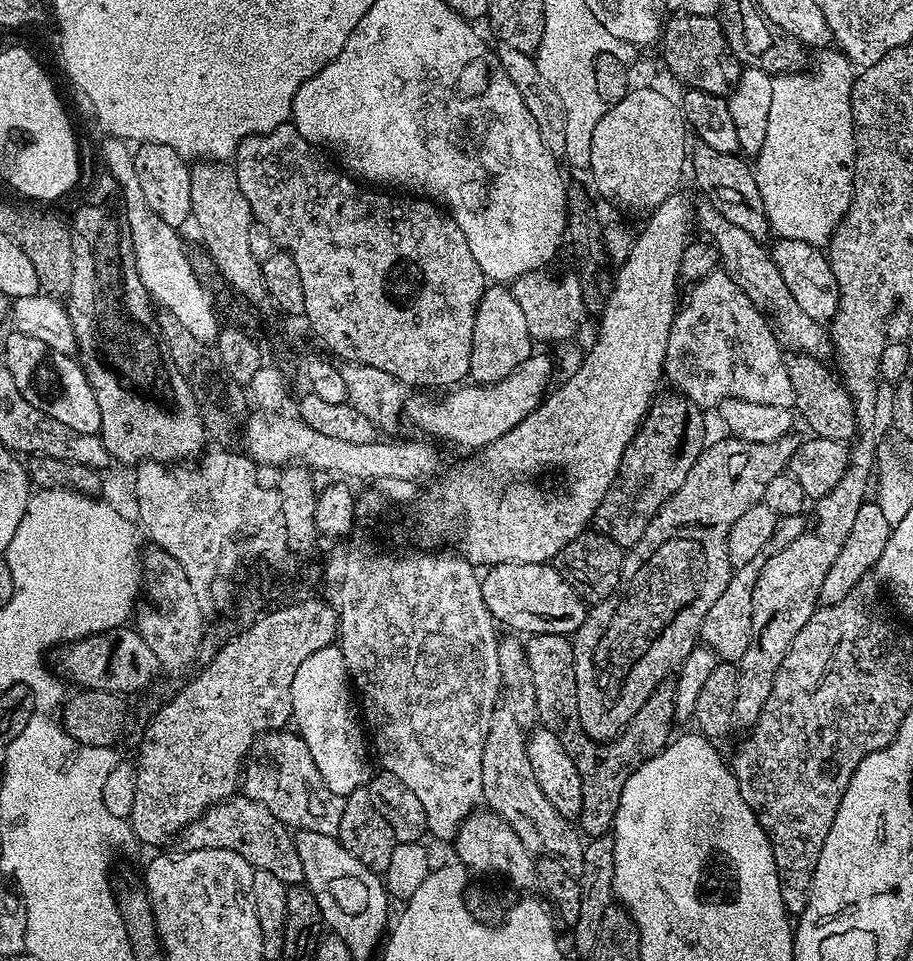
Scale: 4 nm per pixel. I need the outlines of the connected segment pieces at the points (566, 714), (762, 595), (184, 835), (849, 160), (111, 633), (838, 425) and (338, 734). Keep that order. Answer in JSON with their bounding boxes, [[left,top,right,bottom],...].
[[524,634,677,838],[734,436,878,730],[178,794,304,886],[754,50,856,246],[55,626,161,694],[786,352,858,441],[292,646,374,798]]

